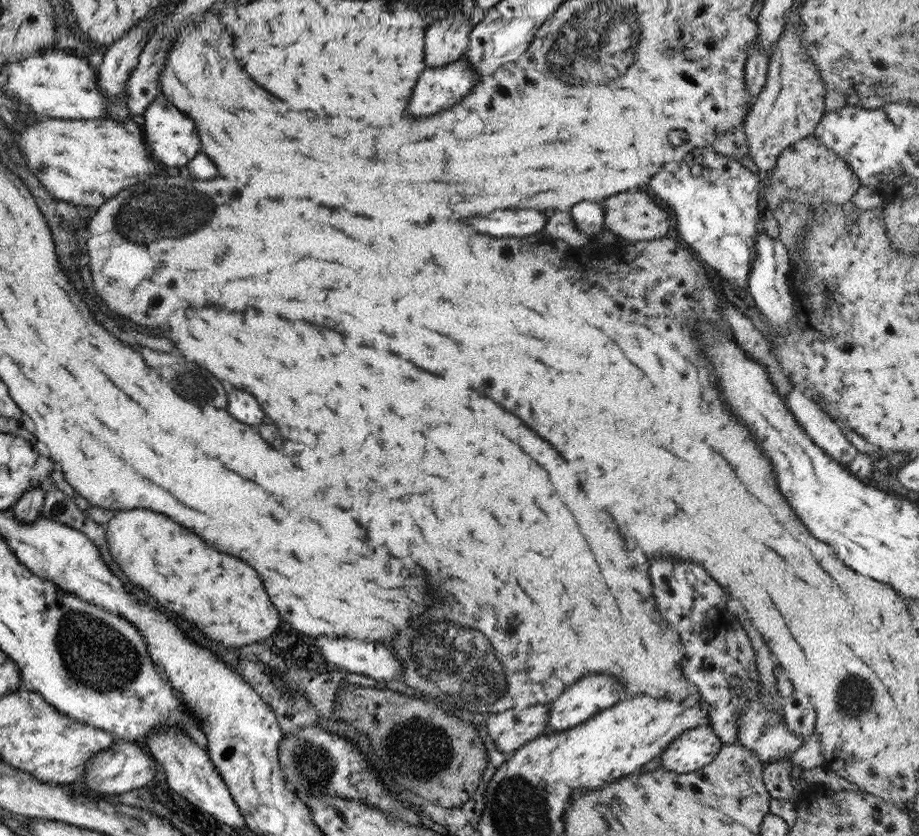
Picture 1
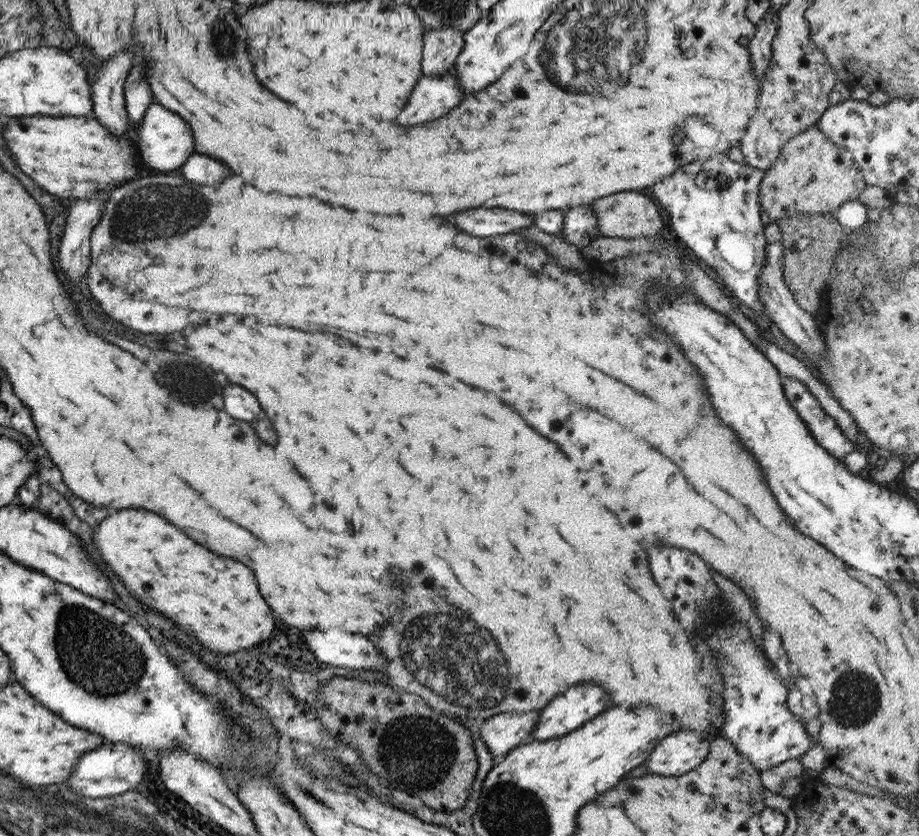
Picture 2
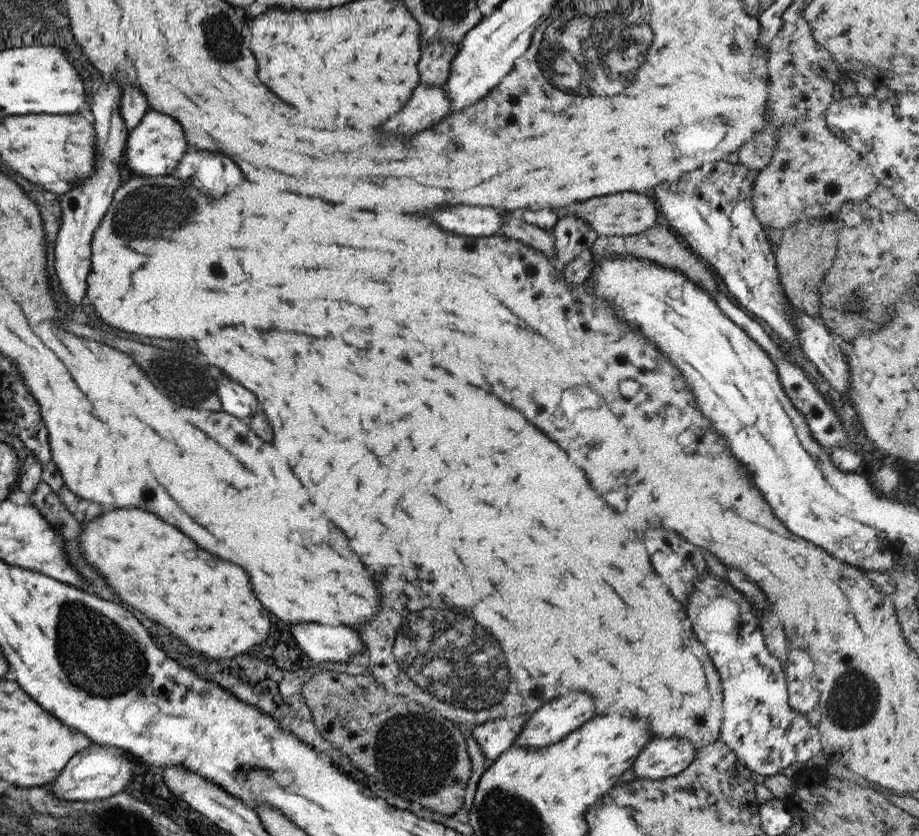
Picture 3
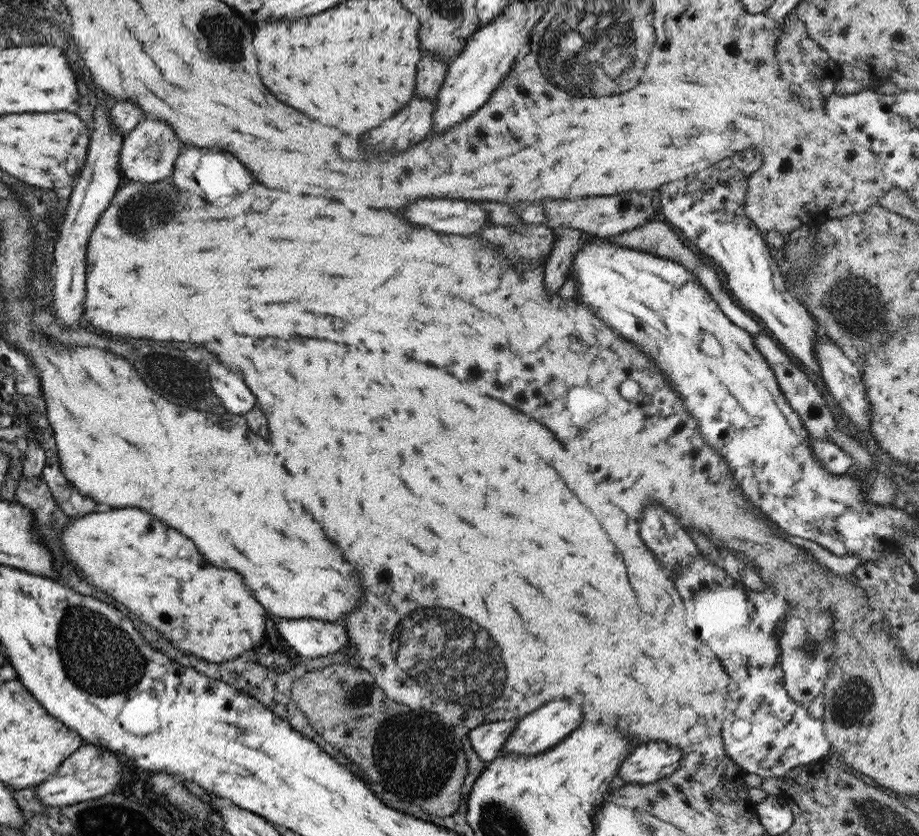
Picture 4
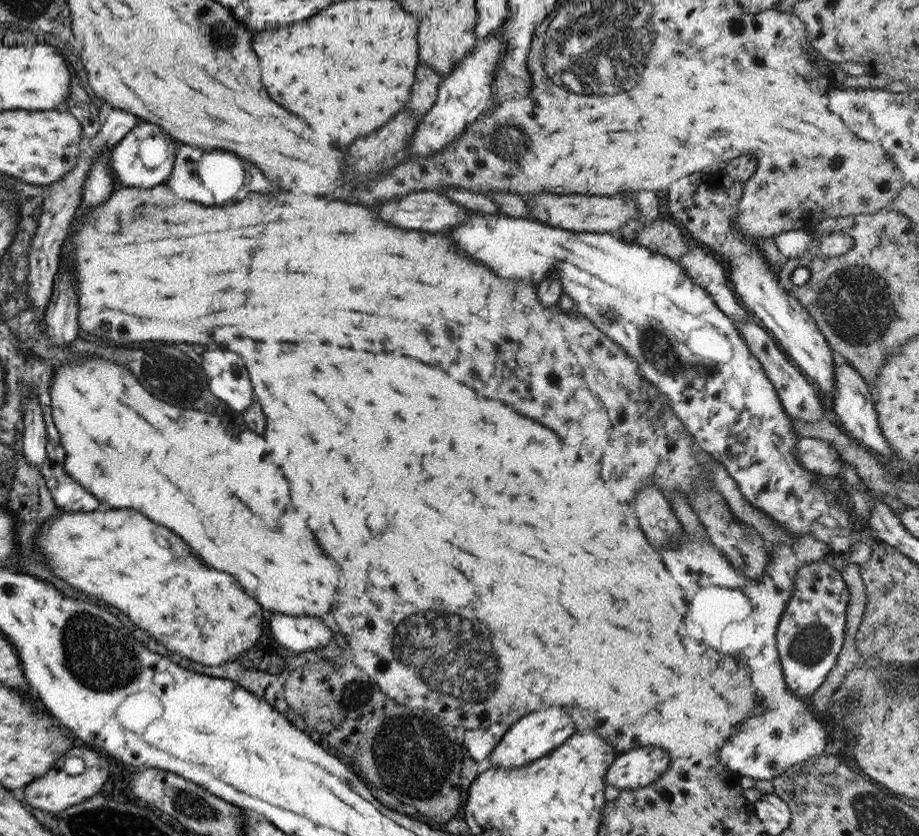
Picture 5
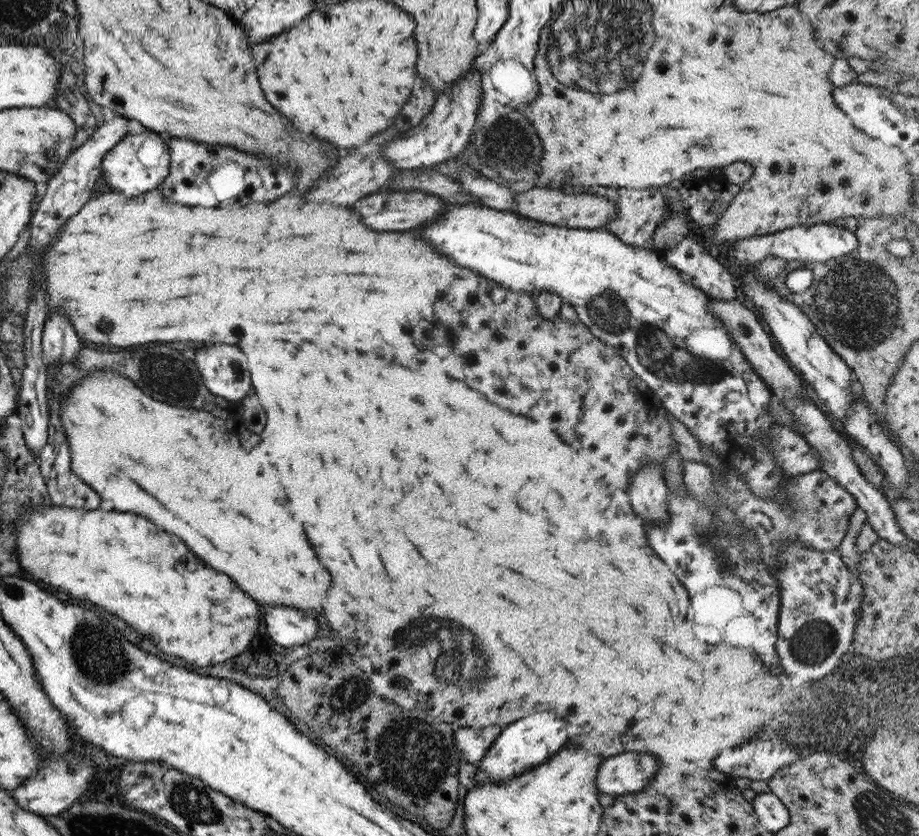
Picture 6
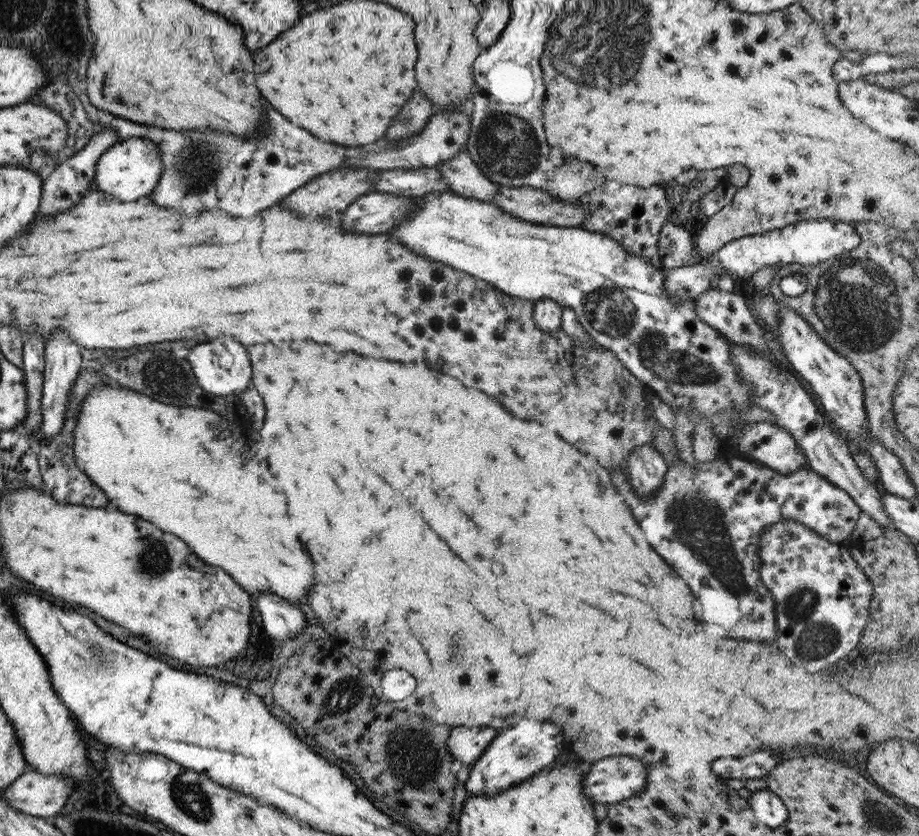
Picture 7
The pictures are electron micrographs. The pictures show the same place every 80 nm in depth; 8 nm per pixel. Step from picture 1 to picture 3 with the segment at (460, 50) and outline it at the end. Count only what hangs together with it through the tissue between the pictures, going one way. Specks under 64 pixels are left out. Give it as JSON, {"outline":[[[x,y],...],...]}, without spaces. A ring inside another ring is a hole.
{"outline":[[[433,41],[421,48],[419,80],[421,84],[443,85],[450,71],[451,59],[458,51],[459,44]]]}

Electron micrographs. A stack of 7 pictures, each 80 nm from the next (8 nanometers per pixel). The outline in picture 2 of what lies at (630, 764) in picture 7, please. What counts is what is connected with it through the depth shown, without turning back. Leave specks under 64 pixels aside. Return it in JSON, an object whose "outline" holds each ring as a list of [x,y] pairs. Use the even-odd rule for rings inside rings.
{"outline":[[[677,731],[659,740],[642,764],[655,776],[681,776],[701,764],[709,753],[712,736],[703,731]]]}

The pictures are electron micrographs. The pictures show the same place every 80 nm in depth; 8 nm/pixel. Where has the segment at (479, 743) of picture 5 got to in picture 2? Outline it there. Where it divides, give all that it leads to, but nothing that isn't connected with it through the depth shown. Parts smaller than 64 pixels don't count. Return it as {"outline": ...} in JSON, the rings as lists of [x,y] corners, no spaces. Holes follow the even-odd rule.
{"outline":[[[539,711],[497,714],[481,723],[480,735],[496,762],[507,752],[531,738],[531,731],[539,719]]]}

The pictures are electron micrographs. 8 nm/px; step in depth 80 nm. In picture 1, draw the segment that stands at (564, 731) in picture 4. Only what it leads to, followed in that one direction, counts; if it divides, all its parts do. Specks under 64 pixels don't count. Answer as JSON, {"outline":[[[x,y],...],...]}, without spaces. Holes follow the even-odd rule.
{"outline":[[[585,676],[561,692],[548,706],[544,734],[575,728],[599,711],[605,711],[619,701],[619,684],[609,676]]]}

